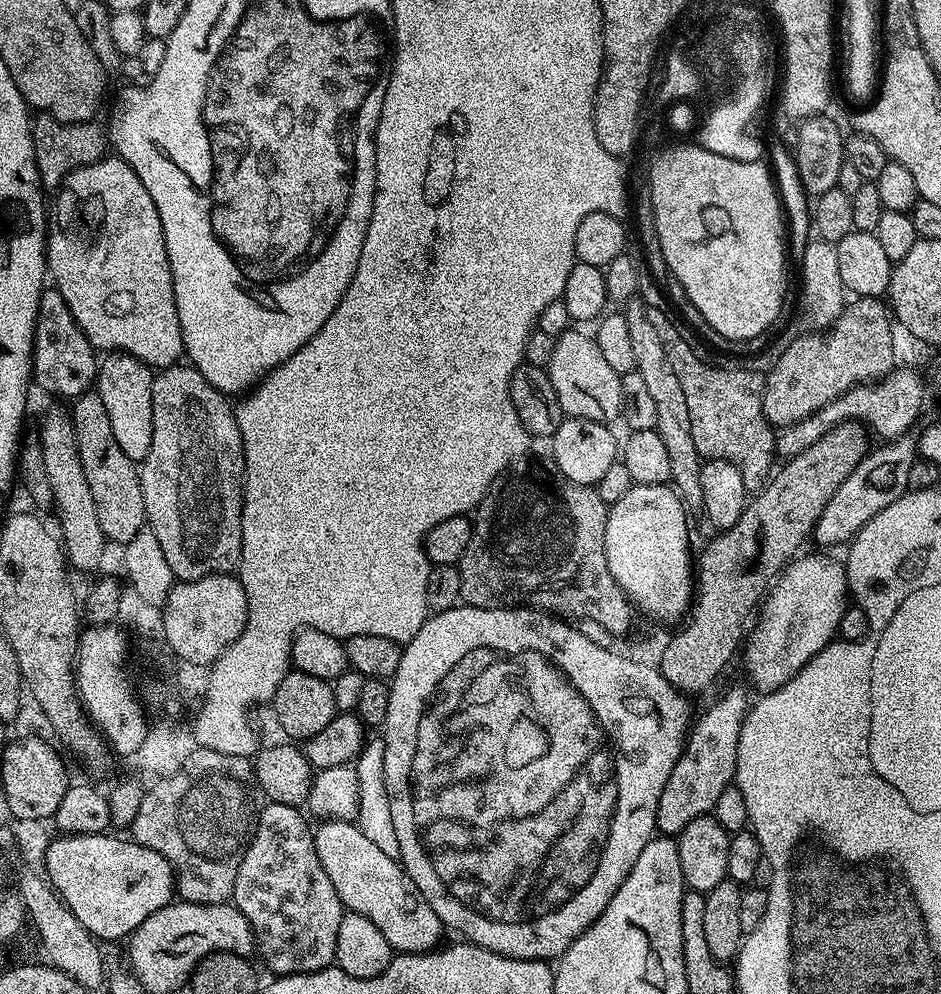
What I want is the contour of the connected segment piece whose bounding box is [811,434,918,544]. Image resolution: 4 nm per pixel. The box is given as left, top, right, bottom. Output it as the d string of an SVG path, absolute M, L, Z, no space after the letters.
M905 434L896 440L881 443L879 446L881 448L873 447L868 455L862 458L862 462L858 462L858 466L854 466L854 470L850 470L850 478L846 478L846 482L842 482L842 486L838 486L838 490L834 490L834 498L830 498L830 502L826 502L826 510L822 510L818 522L812 530L811 539L813 541L817 540L820 544L836 544L839 540L851 541L852 537L858 534L858 530L862 530L862 526L866 526L866 522L870 522L878 514L882 514L882 510L886 510L886 506L890 506L890 502L898 502L898 498L902 498L905 492L909 491L910 470L916 465L918 459L917 437Z

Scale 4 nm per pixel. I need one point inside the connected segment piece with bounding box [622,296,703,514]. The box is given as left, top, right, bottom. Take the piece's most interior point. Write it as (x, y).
(672, 423)

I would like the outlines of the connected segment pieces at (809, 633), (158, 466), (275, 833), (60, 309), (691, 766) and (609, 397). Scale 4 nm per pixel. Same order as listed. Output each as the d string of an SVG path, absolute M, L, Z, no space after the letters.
M804 555L789 560L769 587L762 601L760 621L753 632L751 629L750 639L742 648L744 672L760 694L781 688L810 658L833 643L840 630L842 614L850 607L844 564L832 556Z
M177 362L169 368L161 368L152 378L152 417L154 418L154 434L150 442L150 450L139 465L140 485L142 486L142 502L144 503L144 519L147 527L154 532L155 538L166 556L175 579L197 580L207 576L222 576L237 571L242 554L242 506L244 505L244 451L242 450L242 434L238 430L236 413L233 405L228 405L229 397L217 390L213 384L206 382L202 374L188 362Z
M268 802L265 805L265 808L263 805L259 809L256 829L238 866L238 878L234 882L231 903L242 912L246 922L250 922L252 933L256 936L258 956L264 959L264 964L272 971L273 977L331 968L336 959L338 926L342 926L345 906L338 898L338 890L334 890L326 870L322 870L322 862L318 862L314 832L310 824L308 828L304 821L305 813L290 804Z
M55 286L45 287L38 302L36 325L32 335L32 380L40 388L45 388L52 396L75 398L89 391L95 385L98 371L98 352L82 334L66 298Z
M728 688L721 700L716 700L704 713L695 717L684 742L684 751L676 760L674 770L670 770L670 778L666 782L666 790L662 790L662 798L658 798L656 826L663 835L675 837L683 828L690 826L694 818L711 813L712 807L718 802L722 790L726 790L736 778L736 755L738 754L738 738L740 727L748 715L750 699L740 688Z
M569 330L555 337L553 354L546 371L554 386L554 394L558 394L558 402L565 417L577 416L606 425L611 425L612 420L621 419L621 377L606 363L604 356L598 351L598 342L589 333L587 336L584 332Z

